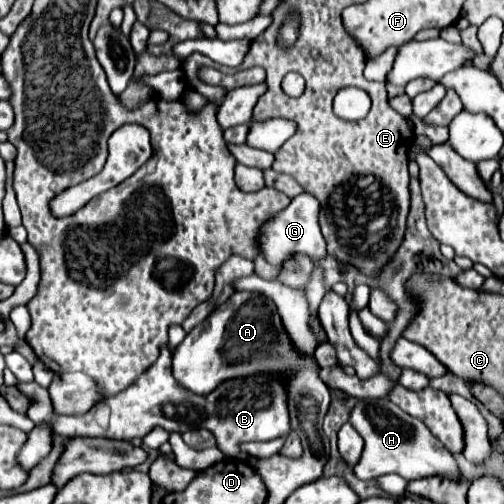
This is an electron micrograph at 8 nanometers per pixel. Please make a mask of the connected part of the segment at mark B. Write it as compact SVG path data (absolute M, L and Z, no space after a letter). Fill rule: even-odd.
M167 346L161 348L161 356L153 362L131 388L119 392L119 396L109 396L103 402L109 408L107 422L97 422L95 410L81 416L63 416L63 436L111 436L117 440L143 438L153 426L161 426L167 432L187 432L195 428L207 428L217 438L219 450L225 456L237 456L241 442L267 442L289 434L289 412L285 402L285 392L279 386L281 380L275 376L251 376L235 378L223 382L215 392L207 396L193 396L179 388L171 376L171 354Z

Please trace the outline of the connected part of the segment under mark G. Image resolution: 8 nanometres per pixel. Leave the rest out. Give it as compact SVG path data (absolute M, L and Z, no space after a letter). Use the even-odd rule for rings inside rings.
M301 192L295 198L291 198L287 208L283 208L281 212L277 212L269 220L265 220L263 226L259 228L259 236L257 236L259 254L277 268L281 268L291 256L297 256L297 254L311 256L313 262L323 260L327 256L327 252L325 252L325 240L319 230L317 214L319 214L319 202L311 194Z

